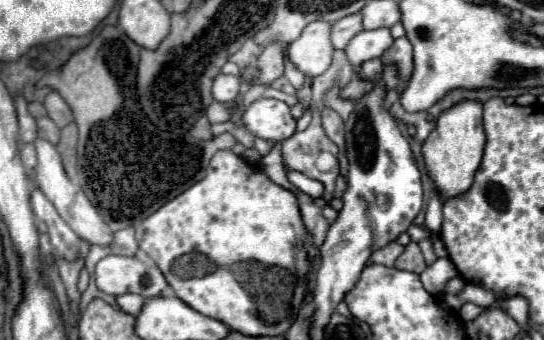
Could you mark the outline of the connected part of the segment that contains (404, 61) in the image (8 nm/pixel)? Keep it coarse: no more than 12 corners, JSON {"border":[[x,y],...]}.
{"border":[[394,40],[382,62],[400,66],[400,86],[386,96],[386,106],[398,100],[412,76],[412,44]]}

